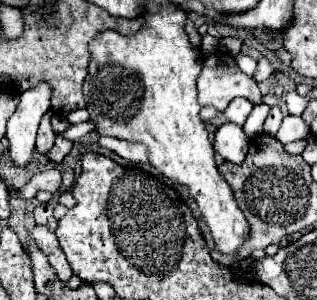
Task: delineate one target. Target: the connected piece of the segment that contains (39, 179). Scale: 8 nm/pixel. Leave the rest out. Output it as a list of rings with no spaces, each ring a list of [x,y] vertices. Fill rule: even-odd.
[[[51,168],[51,170],[45,170],[45,172],[33,174],[31,180],[23,188],[17,190],[17,196],[21,200],[31,200],[31,198],[35,198],[35,194],[39,190],[47,190],[47,192],[55,194],[59,190],[59,186],[61,186],[61,172]]]

